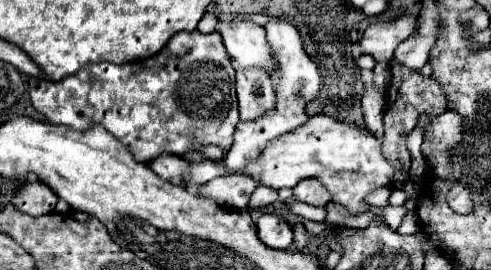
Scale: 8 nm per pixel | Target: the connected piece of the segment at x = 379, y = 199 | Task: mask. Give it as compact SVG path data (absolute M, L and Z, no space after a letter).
M376 189L374 195L366 197L366 203L374 205L374 207L386 207L388 205L388 197L390 197L390 189Z

